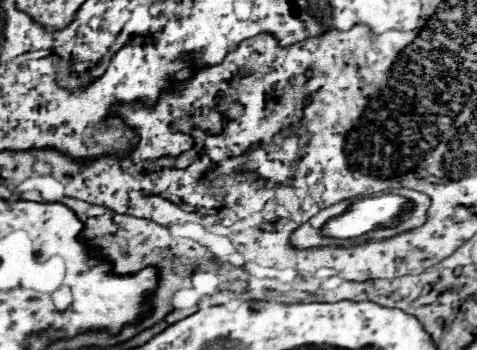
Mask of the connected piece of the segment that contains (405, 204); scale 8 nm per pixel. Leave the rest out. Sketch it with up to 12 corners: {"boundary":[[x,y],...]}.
{"boundary":[[394,193],[356,199],[322,225],[342,241],[396,227],[410,199]]}

